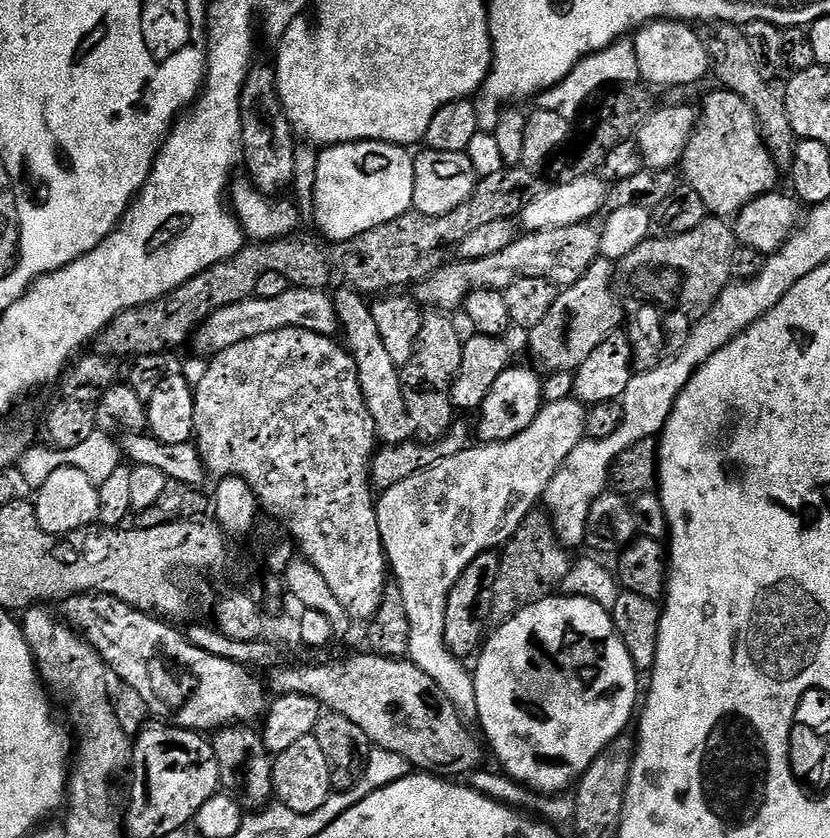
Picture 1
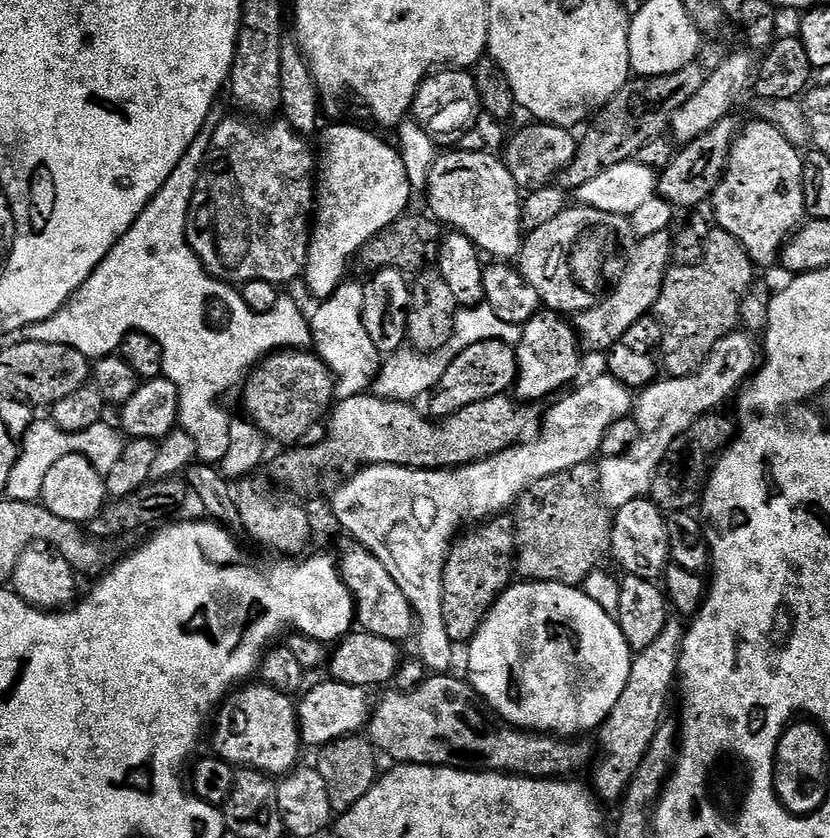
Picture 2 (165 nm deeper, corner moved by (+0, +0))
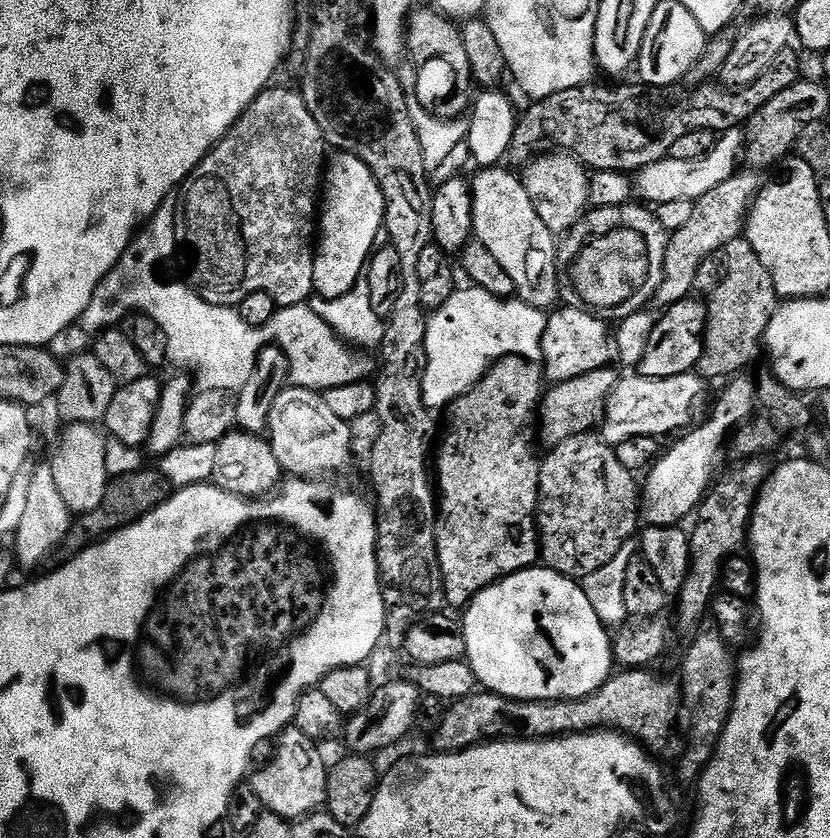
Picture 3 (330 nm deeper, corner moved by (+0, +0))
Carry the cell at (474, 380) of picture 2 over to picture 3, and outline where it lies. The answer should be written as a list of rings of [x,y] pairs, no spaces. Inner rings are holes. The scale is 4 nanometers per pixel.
[[[504,356],[497,360],[487,373],[477,382],[469,392],[462,394],[446,408],[448,414],[448,429],[443,429],[442,439],[438,444],[438,451],[434,456],[434,480],[438,485],[438,515],[436,517],[436,549],[438,550],[438,562],[442,570],[442,582],[444,583],[444,598],[449,609],[467,609],[472,599],[482,590],[486,590],[492,584],[499,584],[507,576],[515,572],[524,572],[533,567],[541,559],[540,534],[536,523],[536,513],[540,506],[540,461],[532,449],[534,444],[534,425],[538,420],[538,409],[546,391],[546,373],[539,363],[528,361],[524,357]]]

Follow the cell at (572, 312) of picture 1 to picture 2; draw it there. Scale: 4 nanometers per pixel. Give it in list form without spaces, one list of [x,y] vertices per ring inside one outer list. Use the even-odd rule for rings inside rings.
[[[671,231],[659,232],[643,237],[639,243],[632,252],[628,269],[621,274],[616,284],[616,292],[609,291],[590,310],[575,313],[576,335],[579,343],[589,352],[607,353],[618,342],[618,338],[622,338],[622,334],[634,326],[634,322],[649,315],[656,307],[658,294],[664,285],[664,275],[674,260],[674,236]]]

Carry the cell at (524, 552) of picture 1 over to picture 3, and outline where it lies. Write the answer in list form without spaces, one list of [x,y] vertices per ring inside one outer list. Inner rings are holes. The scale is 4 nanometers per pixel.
[[[599,435],[575,436],[547,455],[540,461],[540,506],[536,513],[540,555],[547,567],[563,576],[583,578],[594,574],[594,570],[602,570],[602,566],[637,535],[636,520],[638,524],[642,516],[642,492],[637,477],[618,462],[615,447]]]

